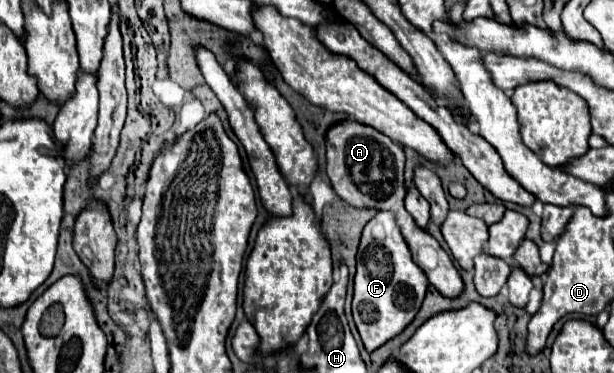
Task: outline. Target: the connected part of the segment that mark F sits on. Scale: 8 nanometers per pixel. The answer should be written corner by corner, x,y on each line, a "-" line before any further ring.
377,211
377,215
365,225
361,233
353,295
353,319
369,353
397,337
415,319
425,299
427,287
429,281
423,269
419,269
411,259
411,251
393,213

